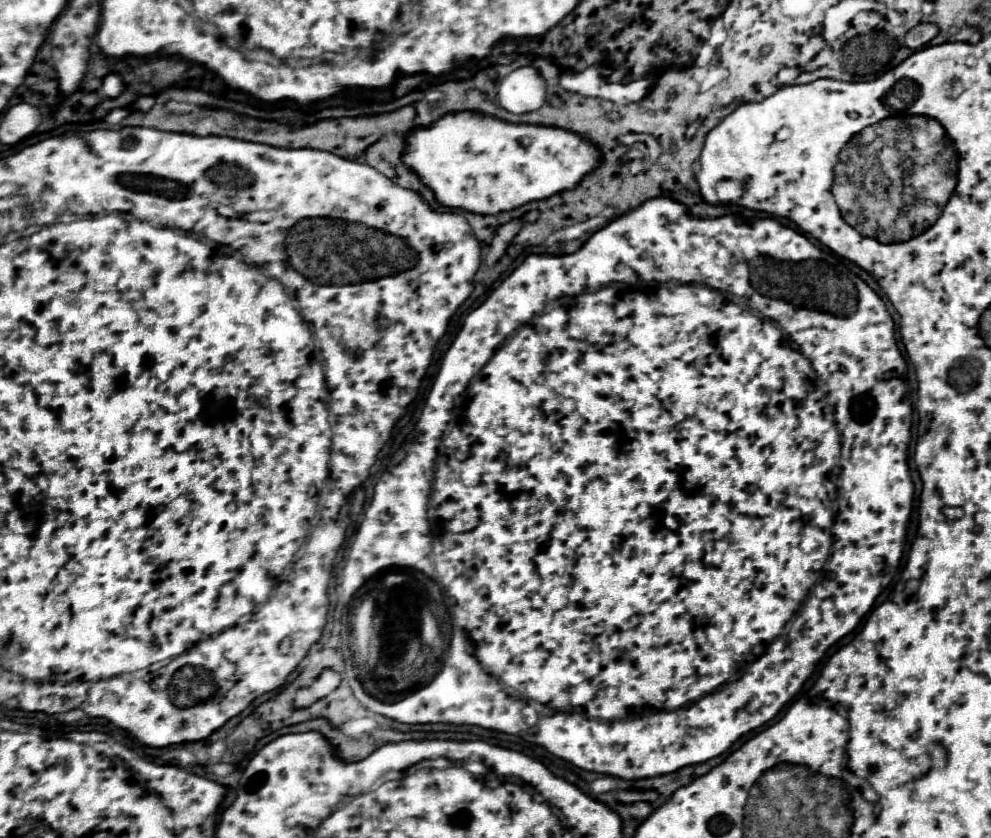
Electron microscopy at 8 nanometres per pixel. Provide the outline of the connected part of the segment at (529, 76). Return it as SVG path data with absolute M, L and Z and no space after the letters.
M532 67L512 71L498 89L498 103L510 113L528 113L542 107L546 83Z

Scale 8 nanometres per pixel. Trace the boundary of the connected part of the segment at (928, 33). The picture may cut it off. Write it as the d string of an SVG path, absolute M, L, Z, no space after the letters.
M920 23L920 25L916 25L914 29L908 31L908 35L906 35L906 47L914 49L914 51L916 51L916 49L922 49L922 47L928 45L938 33L940 33L938 25L934 25L934 23Z

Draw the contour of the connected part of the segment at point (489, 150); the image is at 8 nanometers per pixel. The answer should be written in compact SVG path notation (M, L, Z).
M462 111L444 115L428 129L412 129L402 161L436 193L440 205L496 215L576 187L586 173L600 165L600 153L588 139L566 129L514 125Z

